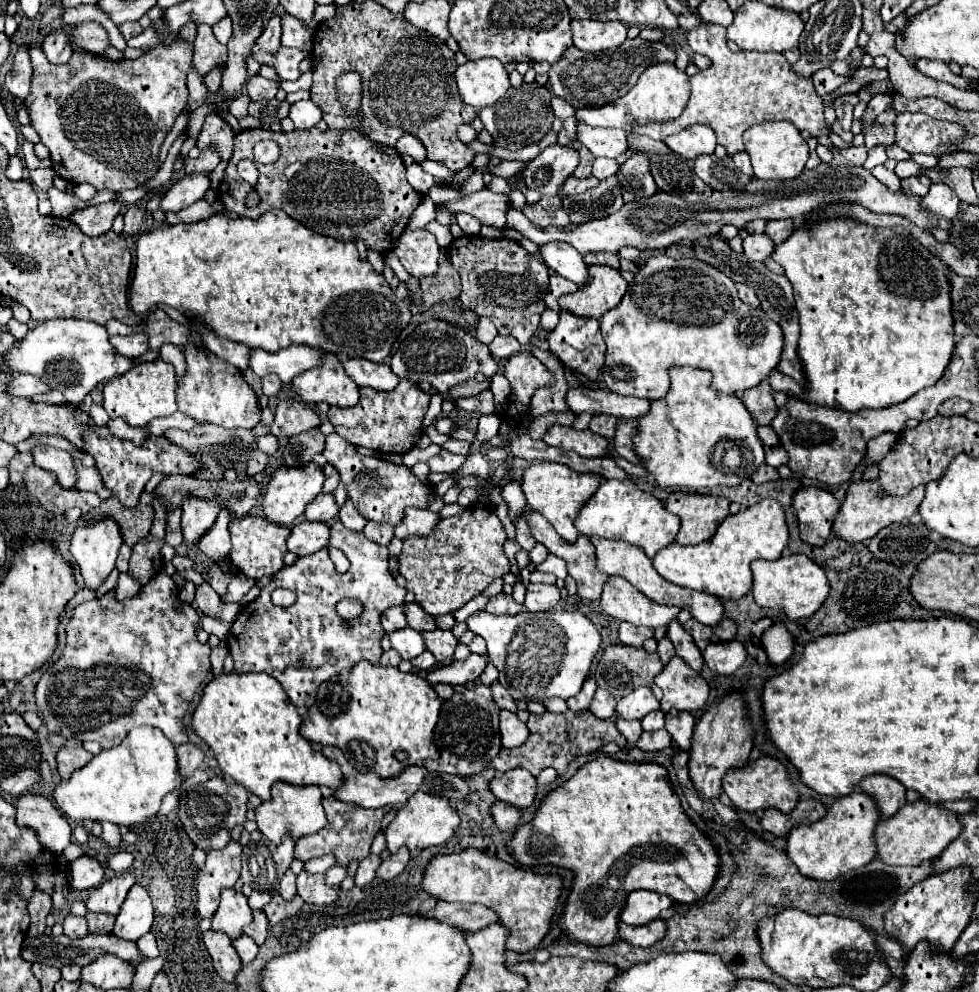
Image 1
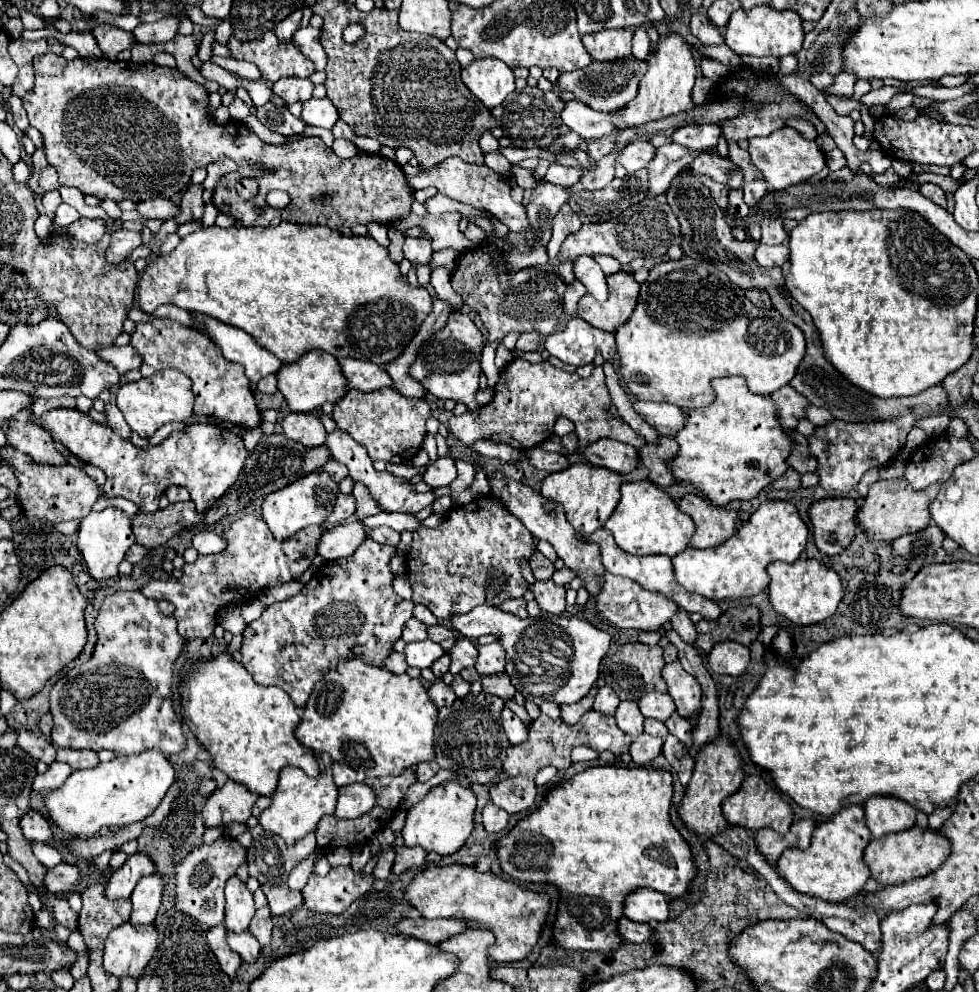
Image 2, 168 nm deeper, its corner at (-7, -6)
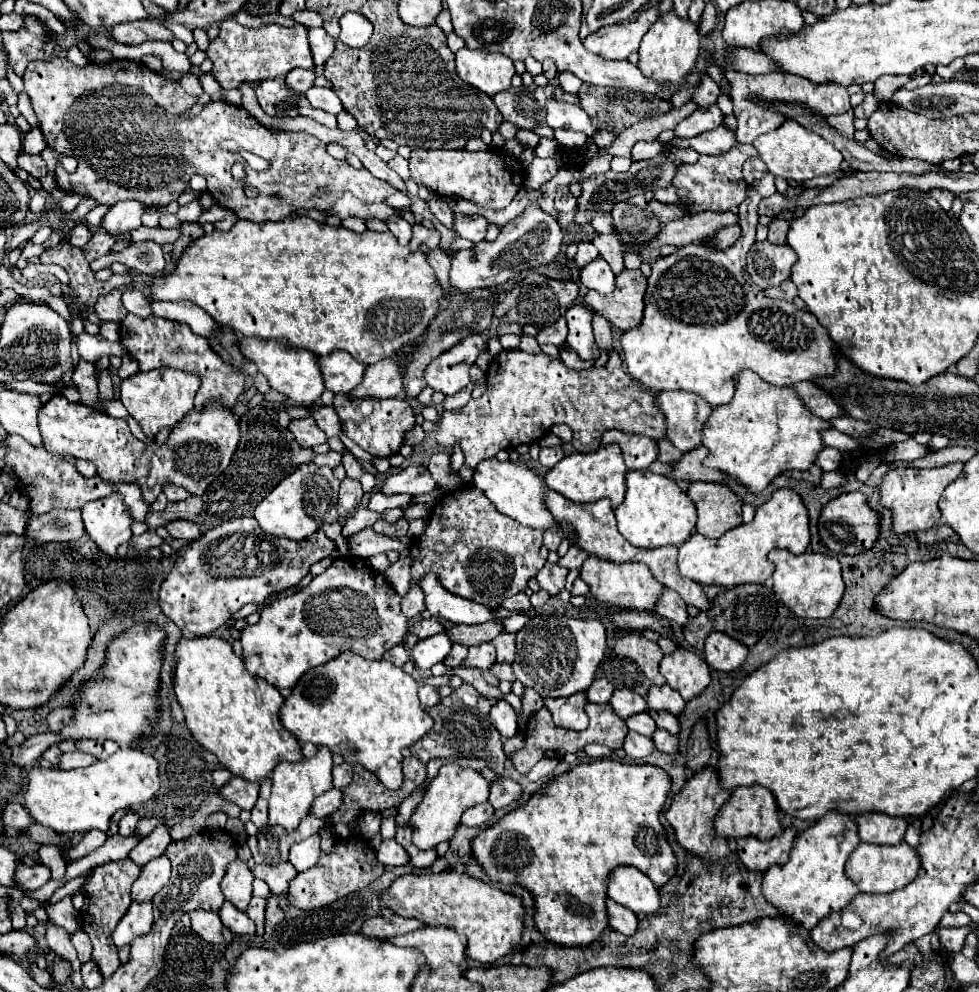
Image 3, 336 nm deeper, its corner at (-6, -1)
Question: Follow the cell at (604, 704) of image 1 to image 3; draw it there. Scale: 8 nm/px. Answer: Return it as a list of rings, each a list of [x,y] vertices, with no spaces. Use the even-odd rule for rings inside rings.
[[[595,678],[593,684],[591,684],[589,690],[587,690],[587,700],[593,702],[593,704],[605,704],[605,702],[611,700],[613,690],[615,690],[615,686],[613,686],[609,680],[605,680],[605,678]]]

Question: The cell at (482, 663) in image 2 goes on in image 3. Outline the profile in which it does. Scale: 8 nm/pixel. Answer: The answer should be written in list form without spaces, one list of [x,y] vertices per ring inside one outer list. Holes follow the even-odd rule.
[[[503,632],[493,640],[497,648],[497,662],[513,662],[515,660],[515,634]]]

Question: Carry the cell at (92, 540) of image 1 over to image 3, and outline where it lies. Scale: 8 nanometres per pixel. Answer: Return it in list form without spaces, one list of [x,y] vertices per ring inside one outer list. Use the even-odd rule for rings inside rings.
[[[117,492],[85,504],[83,520],[91,540],[109,556],[115,554],[119,544],[131,538],[131,514]]]

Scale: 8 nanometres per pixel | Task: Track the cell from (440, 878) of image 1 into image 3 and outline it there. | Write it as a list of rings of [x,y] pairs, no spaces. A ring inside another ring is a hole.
[[[439,872],[439,874],[403,874],[381,894],[381,900],[389,910],[399,916],[421,920],[427,926],[445,926],[463,930],[467,936],[465,956],[481,964],[491,964],[497,958],[513,950],[521,940],[523,928],[523,906],[521,898],[505,894],[483,880],[471,878],[461,872]]]

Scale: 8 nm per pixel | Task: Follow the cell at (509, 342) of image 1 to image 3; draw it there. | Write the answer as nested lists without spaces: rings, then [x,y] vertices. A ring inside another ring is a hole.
[[[559,318],[555,324],[547,326],[545,330],[541,330],[541,332],[537,334],[537,342],[539,342],[539,344],[555,344],[555,346],[563,346],[563,344],[565,344],[565,334],[567,334],[565,318]]]

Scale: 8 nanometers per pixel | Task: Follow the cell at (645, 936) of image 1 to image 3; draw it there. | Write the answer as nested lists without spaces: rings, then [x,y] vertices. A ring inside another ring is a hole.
[[[607,898],[607,916],[609,916],[609,926],[615,932],[625,934],[625,936],[635,934],[639,920],[629,908],[625,908],[625,906],[617,904],[617,902],[613,902],[611,898]]]

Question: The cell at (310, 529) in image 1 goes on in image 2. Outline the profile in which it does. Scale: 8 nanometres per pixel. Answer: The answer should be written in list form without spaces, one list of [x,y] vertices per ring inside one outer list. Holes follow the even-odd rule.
[[[344,523],[330,527],[330,531],[322,533],[322,539],[318,539],[318,555],[322,559],[340,559],[348,557],[356,551],[356,547],[366,537],[366,531],[362,523]]]

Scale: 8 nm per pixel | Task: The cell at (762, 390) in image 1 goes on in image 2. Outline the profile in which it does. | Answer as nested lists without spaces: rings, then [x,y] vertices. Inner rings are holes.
[[[786,385],[772,395],[772,401],[776,401],[776,413],[782,429],[796,429],[796,423],[804,417],[804,407],[808,405],[806,397],[802,397],[796,389]]]

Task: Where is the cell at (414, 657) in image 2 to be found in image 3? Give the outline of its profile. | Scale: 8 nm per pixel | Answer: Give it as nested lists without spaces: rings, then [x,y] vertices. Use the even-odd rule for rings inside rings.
[[[441,632],[431,638],[419,640],[417,646],[411,650],[411,658],[415,660],[419,670],[429,670],[433,664],[443,662],[447,658],[447,654],[451,652],[451,646],[453,642],[449,640],[449,636]]]

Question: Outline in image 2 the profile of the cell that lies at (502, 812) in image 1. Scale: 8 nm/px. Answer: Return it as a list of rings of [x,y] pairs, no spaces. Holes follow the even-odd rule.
[[[486,803],[482,811],[482,821],[488,833],[506,833],[508,829],[508,815],[500,807],[494,807],[494,803]]]

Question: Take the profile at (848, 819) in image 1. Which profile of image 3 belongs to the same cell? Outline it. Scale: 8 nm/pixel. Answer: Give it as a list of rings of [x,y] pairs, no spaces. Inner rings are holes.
[[[825,814],[811,828],[797,834],[787,864],[771,866],[763,874],[763,898],[777,908],[781,918],[811,930],[821,918],[843,910],[859,894],[857,886],[845,876],[845,862],[859,842],[857,822],[849,814]]]

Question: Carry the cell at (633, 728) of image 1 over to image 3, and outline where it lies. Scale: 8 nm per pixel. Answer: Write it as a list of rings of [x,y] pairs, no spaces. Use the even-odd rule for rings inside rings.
[[[615,690],[609,704],[615,710],[615,714],[623,720],[627,720],[633,714],[639,714],[639,712],[647,710],[645,698],[639,696],[639,694],[633,694],[631,690]]]

